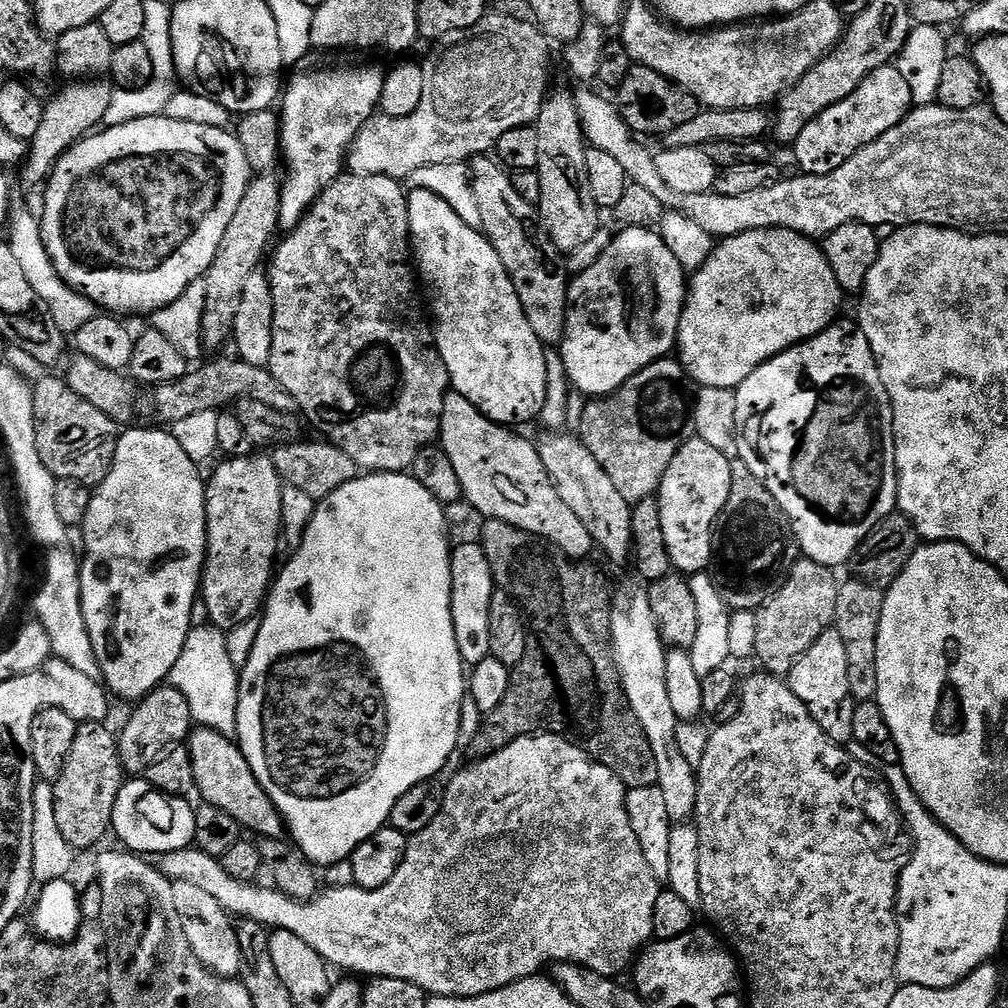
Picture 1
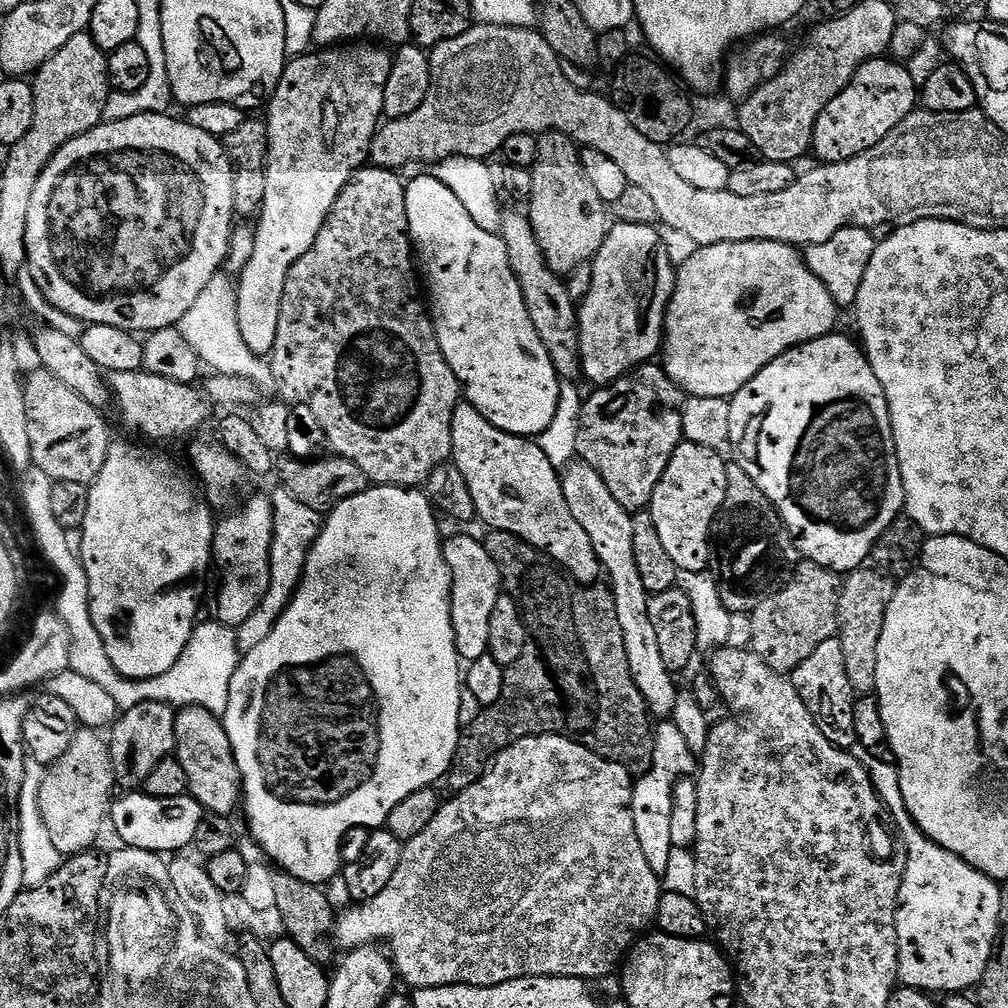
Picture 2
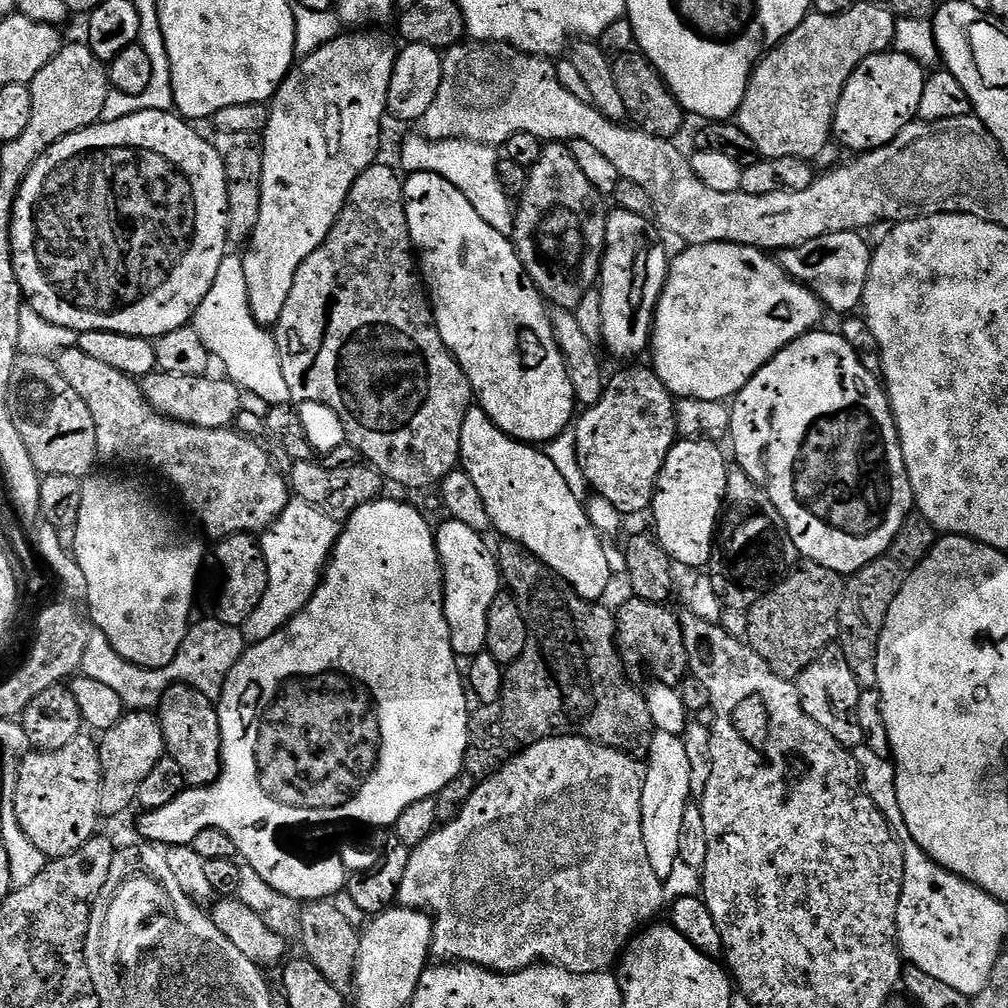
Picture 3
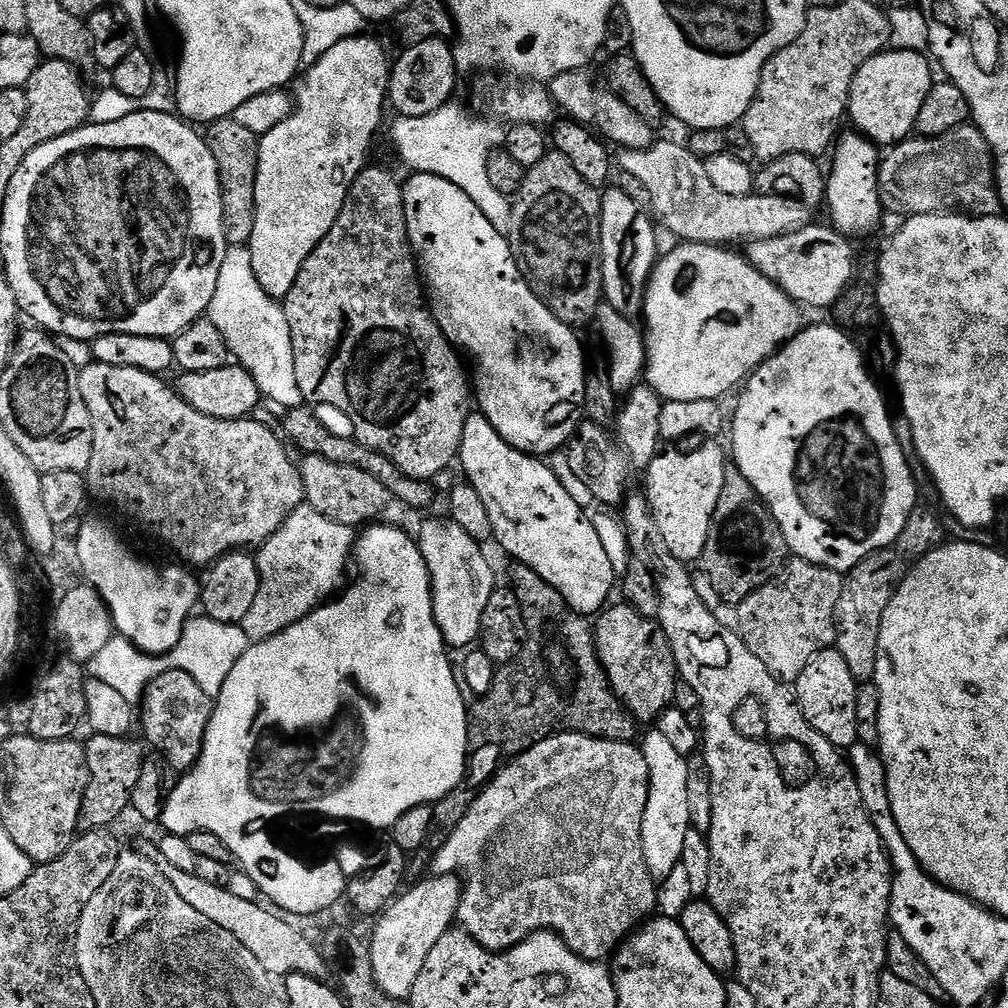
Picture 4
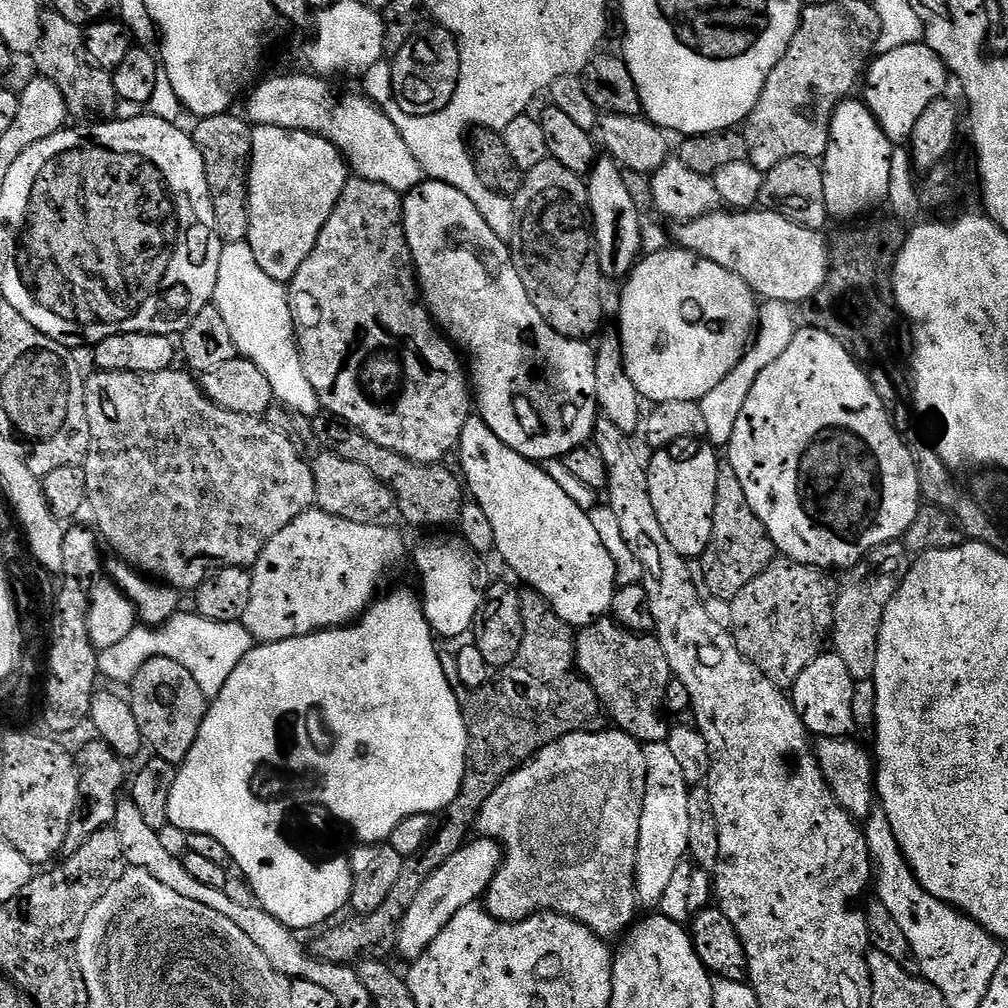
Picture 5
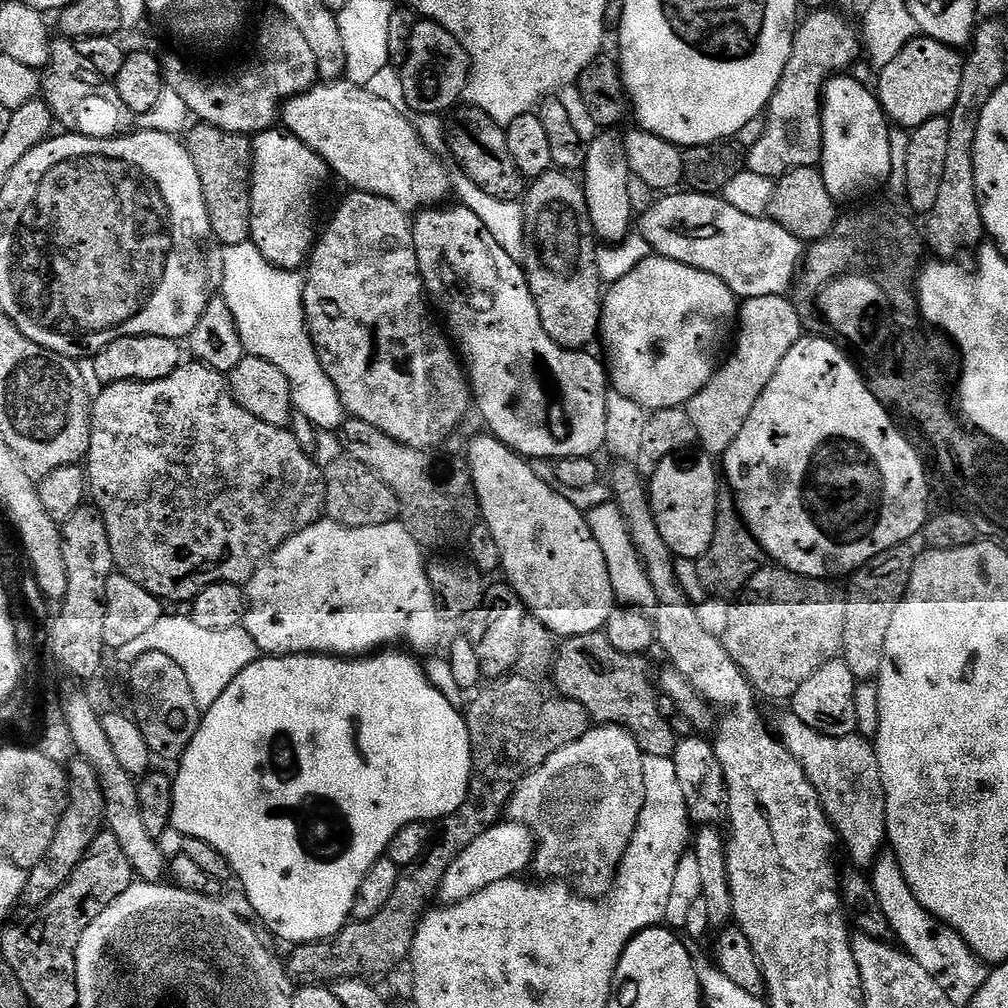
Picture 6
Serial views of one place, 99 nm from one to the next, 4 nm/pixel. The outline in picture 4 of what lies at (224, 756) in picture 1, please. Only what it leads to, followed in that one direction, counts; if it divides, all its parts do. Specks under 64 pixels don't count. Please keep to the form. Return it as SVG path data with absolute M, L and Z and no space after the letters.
M173 668L158 674L158 678L148 684L138 708L138 724L144 727L144 736L149 744L147 747L155 755L166 758L166 762L170 762L178 774L191 772L204 749L213 707L213 697L208 696L206 690L202 690L202 686L190 678L190 674Z

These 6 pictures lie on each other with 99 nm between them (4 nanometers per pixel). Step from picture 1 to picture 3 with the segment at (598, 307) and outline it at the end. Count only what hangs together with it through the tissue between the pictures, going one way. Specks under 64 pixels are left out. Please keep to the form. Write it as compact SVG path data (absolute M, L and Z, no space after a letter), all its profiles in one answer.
M619 207L609 211L598 291L602 294L602 344L614 355L636 356L649 347L669 263L660 232L651 219Z

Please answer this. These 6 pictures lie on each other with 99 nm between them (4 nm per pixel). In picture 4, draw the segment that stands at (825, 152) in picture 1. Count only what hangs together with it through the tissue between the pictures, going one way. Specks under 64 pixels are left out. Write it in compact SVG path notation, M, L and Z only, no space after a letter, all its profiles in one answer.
M885 50L870 58L866 66L854 74L854 82L850 86L846 116L849 121L852 119L851 127L877 146L895 146L909 139L916 132L918 110L922 110L922 102L926 102L926 94L930 94L934 83L931 66L933 68L924 52Z

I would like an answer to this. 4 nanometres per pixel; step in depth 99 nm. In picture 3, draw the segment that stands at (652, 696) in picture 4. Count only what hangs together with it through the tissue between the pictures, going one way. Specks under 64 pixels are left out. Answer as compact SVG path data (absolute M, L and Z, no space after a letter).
M628 598L616 617L616 642L625 657L645 660L652 664L652 672L661 684L679 685L689 675L686 642L682 634L680 616L671 612L668 604L655 604L645 600Z

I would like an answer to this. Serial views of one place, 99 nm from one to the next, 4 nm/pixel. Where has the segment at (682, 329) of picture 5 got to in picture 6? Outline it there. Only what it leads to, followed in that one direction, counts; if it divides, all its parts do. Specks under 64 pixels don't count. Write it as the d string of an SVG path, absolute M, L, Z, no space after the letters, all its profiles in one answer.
M655 254L649 256L648 260L642 262L637 268L630 270L624 278L615 281L609 288L612 289L609 292L607 289L602 296L599 339L602 344L604 340L605 353L603 352L603 355L606 357L606 371L610 377L611 387L615 391L621 392L626 398L638 402L638 406L642 406L646 410L679 408L687 405L688 401L692 400L700 392L702 386L706 384L709 377L718 367L718 361L721 359L720 351L723 350L724 343L727 340L729 343L730 337L734 332L734 325L738 320L738 297L730 290L730 286L726 286L726 282L722 282L722 278L718 278L706 270L698 270L694 266L686 266L682 262L674 262L664 256Z

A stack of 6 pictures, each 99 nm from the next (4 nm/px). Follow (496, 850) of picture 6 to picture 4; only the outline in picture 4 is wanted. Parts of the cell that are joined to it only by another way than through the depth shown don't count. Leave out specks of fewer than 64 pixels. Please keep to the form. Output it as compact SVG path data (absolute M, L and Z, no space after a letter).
M432 874L413 884L416 885L397 896L384 909L375 921L376 929L370 939L374 978L378 986L390 998L402 1001L411 997L414 982L418 982L418 974L422 974L422 966L426 966L430 950L438 946L438 938L442 938L456 924L462 891L461 881L456 876Z

